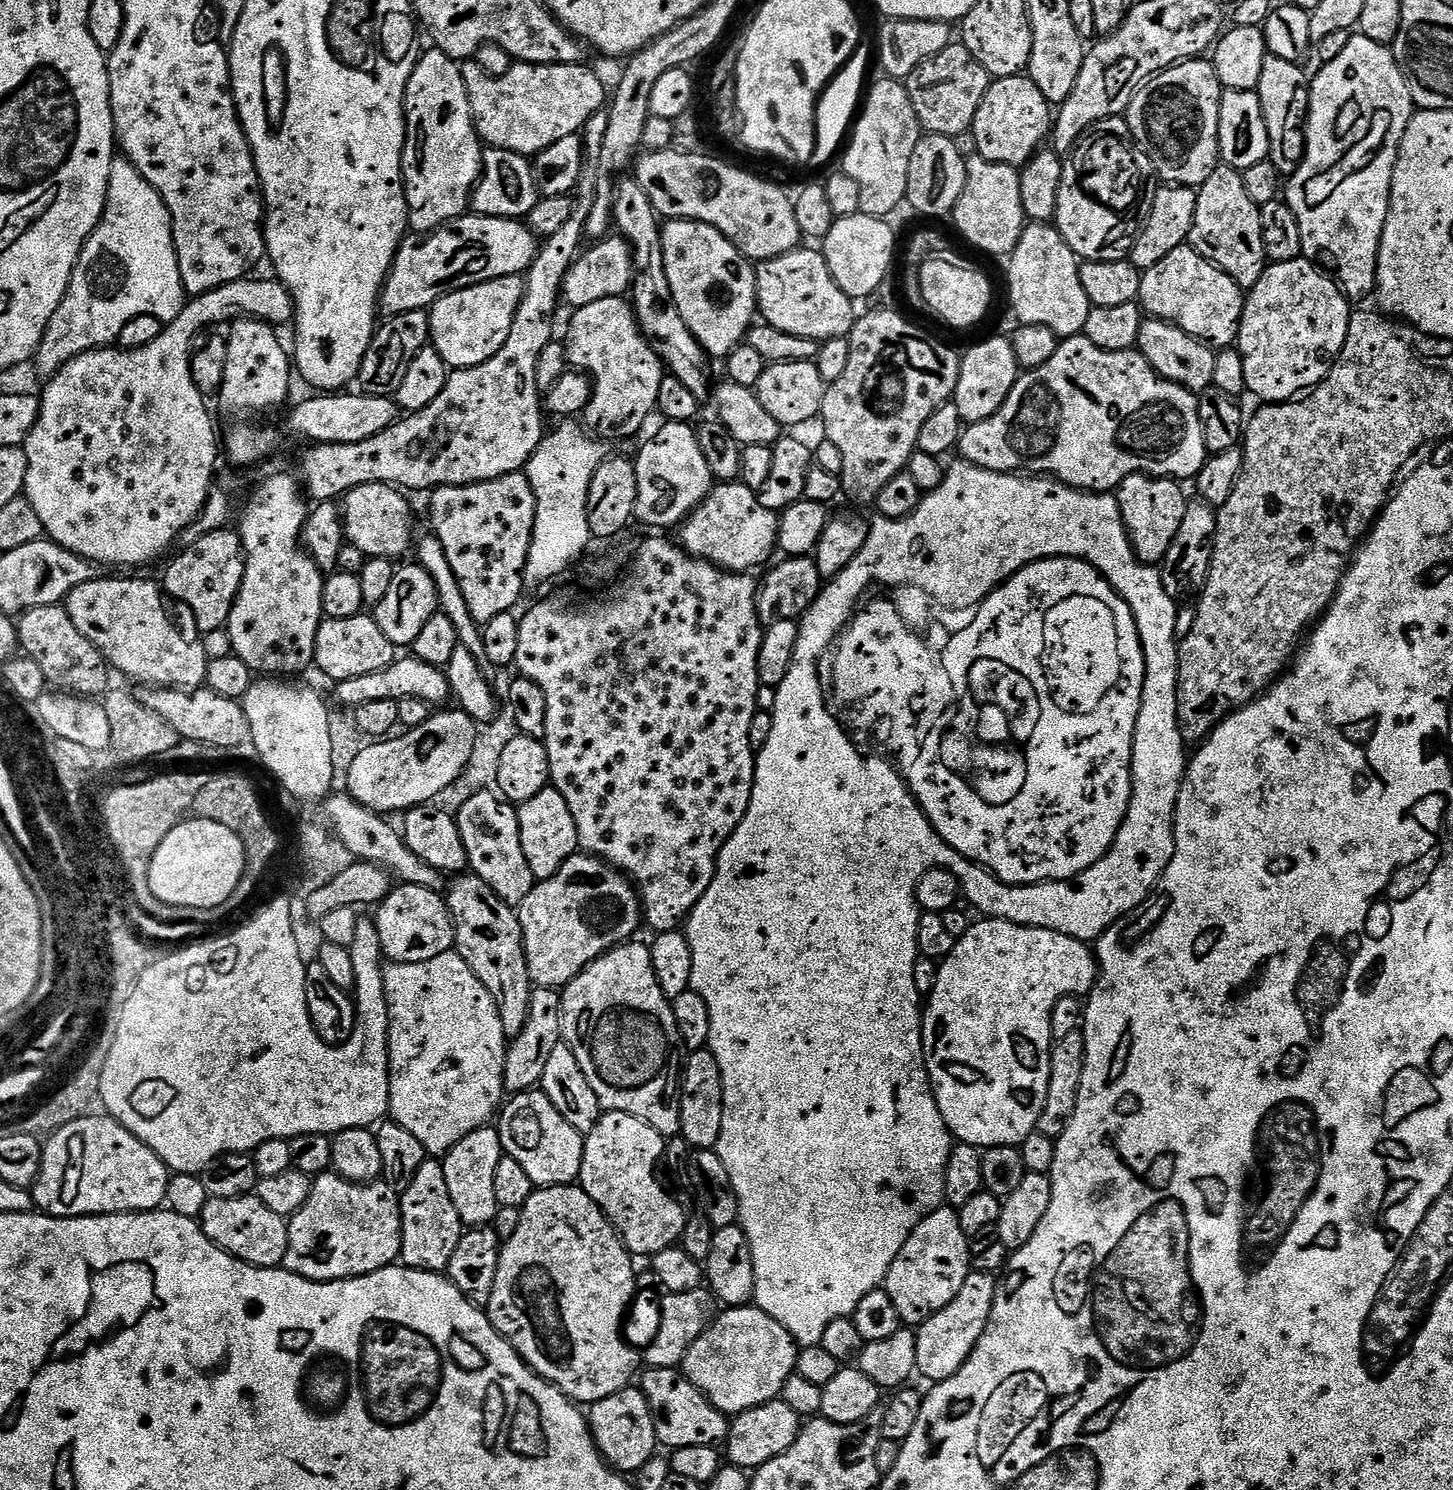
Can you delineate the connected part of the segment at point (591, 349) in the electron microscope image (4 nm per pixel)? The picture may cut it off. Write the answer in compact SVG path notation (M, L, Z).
M615 296L614 298L602 298L599 302L590 302L590 306L582 306L575 309L571 313L572 321L568 324L568 337L563 337L562 343L566 350L566 358L569 365L575 371L584 373L592 381L592 397L590 402L586 406L586 410L582 413L582 424L585 429L593 437L599 438L601 441L609 442L608 440L628 440L631 436L636 436L640 432L640 427L648 420L648 415L651 412L657 411L656 403L658 402L658 390L662 386L662 378L666 374L664 361L661 360L659 354L657 354L648 339L640 333L640 323L636 321L636 316L632 312L632 305L624 296Z

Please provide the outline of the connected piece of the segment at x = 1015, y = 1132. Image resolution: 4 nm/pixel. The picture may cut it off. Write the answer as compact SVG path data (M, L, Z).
M980 918L980 921L969 923L966 934L962 934L956 941L954 950L949 956L944 957L939 961L940 969L938 970L938 978L934 982L934 990L926 998L926 1003L922 1008L922 1015L924 1017L924 1061L928 1067L928 1077L932 1083L932 1093L938 1102L938 1110L942 1114L942 1118L946 1122L949 1132L959 1143L969 1144L978 1149L997 1148L998 1146L1010 1146L1011 1148L1017 1147L1021 1142L1026 1139L1031 1132L1037 1131L1040 1115L1044 1109L1046 1102L1046 1086L1050 1086L1050 1054L1052 1053L1052 1045L1054 1043L1051 1036L1051 1011L1054 1010L1055 1003L1064 997L1083 997L1085 994L1091 993L1093 986L1096 984L1096 977L1098 975L1098 961L1094 955L1093 949L1089 947L1085 941L1075 940L1066 934L1058 934L1054 930L1046 930L1045 928L1031 928L1025 924L1015 924L1009 920L998 920L995 918Z

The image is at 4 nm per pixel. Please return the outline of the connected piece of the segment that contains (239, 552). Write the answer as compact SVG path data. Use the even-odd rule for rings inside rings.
M225 526L207 532L187 545L183 549L185 552L178 553L164 572L163 591L192 611L192 620L200 634L218 632L227 625L236 596L240 593L244 577L244 547L239 531L232 529L231 532L230 529Z

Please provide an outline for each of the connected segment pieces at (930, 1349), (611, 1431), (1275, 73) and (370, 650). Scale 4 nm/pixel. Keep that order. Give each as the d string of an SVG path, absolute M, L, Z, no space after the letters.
M969 1271L966 1282L962 1282L962 1290L954 1294L954 1302L938 1314L934 1314L925 1324L919 1325L916 1332L918 1342L918 1358L916 1371L928 1382L939 1382L958 1374L958 1370L970 1358L978 1338L982 1338L982 1330L986 1330L992 1303L996 1301L998 1280L993 1273Z
M629 1386L618 1394L610 1394L610 1398L602 1398L587 1409L586 1415L596 1449L617 1472L635 1474L642 1466L646 1466L646 1462L650 1462L652 1456L657 1455L654 1414L650 1410L646 1394L639 1387Z
M1268 55L1262 66L1259 93L1262 114L1266 118L1268 131L1268 155L1281 174L1291 178L1304 160L1306 151L1306 121L1308 118L1308 98L1310 95L1310 76L1303 72L1300 64L1291 64L1282 58Z
M361 614L354 618L338 618L321 620L320 629L316 635L315 667L321 668L332 682L362 678L362 674L374 674L383 668L388 668L398 659L397 645L382 634L375 618Z

